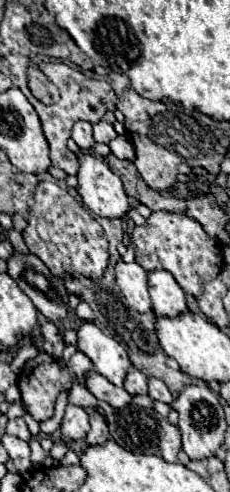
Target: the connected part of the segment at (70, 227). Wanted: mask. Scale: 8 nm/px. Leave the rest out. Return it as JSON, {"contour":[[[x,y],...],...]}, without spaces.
{"contour":[[[40,181],[34,191],[34,203],[28,211],[28,225],[22,231],[28,251],[36,253],[54,277],[78,273],[90,279],[100,279],[108,267],[108,239],[100,223],[80,205],[66,189],[54,181]]]}

